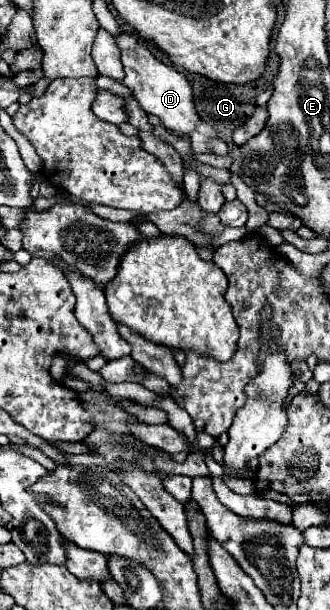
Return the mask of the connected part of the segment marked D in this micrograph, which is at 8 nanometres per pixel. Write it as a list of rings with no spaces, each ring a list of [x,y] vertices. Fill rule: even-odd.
[[[129,34],[119,36],[117,46],[121,48],[121,62],[125,68],[123,82],[125,82],[125,86],[129,86],[133,90],[139,106],[147,114],[155,114],[163,122],[163,126],[169,132],[173,132],[175,136],[189,138],[197,130],[201,116],[195,110],[195,100],[193,100],[193,92],[191,92],[187,78],[181,72],[177,72],[173,66],[167,66],[161,60],[157,60],[155,54],[145,44],[141,44],[137,38],[133,38]]]

